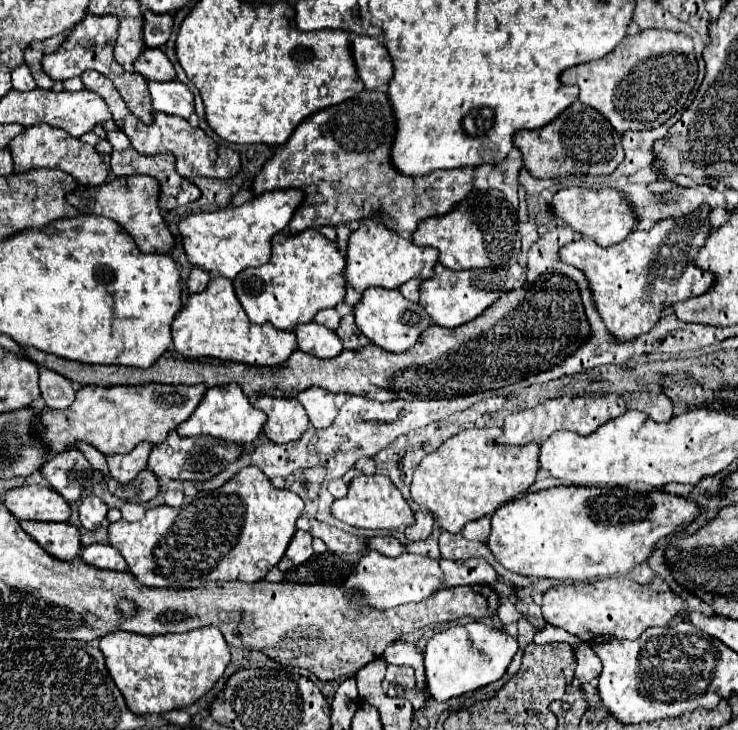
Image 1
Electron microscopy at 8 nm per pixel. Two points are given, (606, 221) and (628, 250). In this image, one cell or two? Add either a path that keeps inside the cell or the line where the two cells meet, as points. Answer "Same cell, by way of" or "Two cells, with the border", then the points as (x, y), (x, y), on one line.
Two cells, with the border (582, 236), (594, 239), (594, 242), (598, 243), (601, 247), (610, 247), (611, 245), (622, 243), (634, 232)

